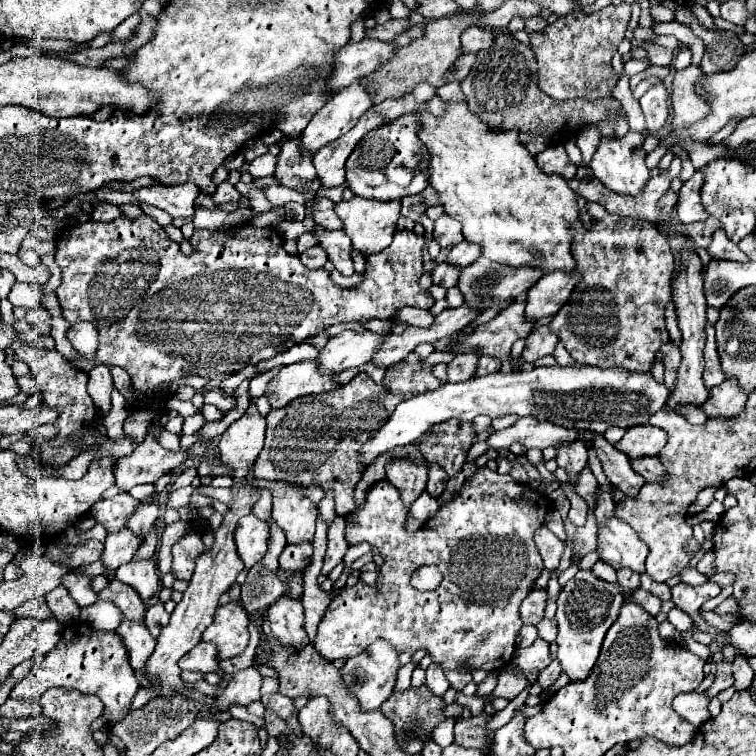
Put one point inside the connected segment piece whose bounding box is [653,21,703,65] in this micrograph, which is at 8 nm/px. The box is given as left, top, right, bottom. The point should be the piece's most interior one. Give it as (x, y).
(682, 32)

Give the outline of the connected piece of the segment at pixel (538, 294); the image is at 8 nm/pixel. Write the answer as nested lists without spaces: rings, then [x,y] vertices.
[[[561,271],[551,273],[551,275],[543,275],[527,291],[525,317],[529,321],[553,317],[567,303],[567,299],[569,299],[577,281],[579,281],[577,275],[565,275]]]

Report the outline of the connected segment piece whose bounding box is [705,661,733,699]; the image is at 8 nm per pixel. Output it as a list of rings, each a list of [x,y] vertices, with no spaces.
[[[719,663],[717,665],[717,673],[715,673],[715,681],[713,681],[713,685],[705,691],[705,695],[707,695],[707,699],[713,699],[713,697],[717,697],[723,689],[727,689],[727,687],[731,687],[733,685],[733,675],[731,675],[731,665],[729,663]]]

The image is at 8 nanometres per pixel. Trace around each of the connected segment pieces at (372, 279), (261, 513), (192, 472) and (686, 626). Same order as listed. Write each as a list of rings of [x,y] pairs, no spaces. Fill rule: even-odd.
[[[123,215],[111,223],[99,223],[89,219],[85,223],[77,223],[65,229],[57,237],[55,261],[63,271],[63,279],[55,295],[59,299],[63,319],[71,325],[79,319],[93,319],[97,323],[97,361],[105,365],[123,367],[131,377],[135,397],[143,403],[149,401],[149,405],[143,405],[139,409],[151,413],[159,409],[159,413],[155,415],[161,415],[165,409],[165,395],[159,391],[163,383],[189,375],[223,381],[247,365],[255,365],[257,361],[275,357],[277,353],[291,349],[291,345],[297,345],[303,339],[321,333],[329,325],[365,321],[371,317],[391,319],[393,313],[403,305],[419,309],[429,309],[433,305],[429,293],[419,289],[417,285],[417,279],[423,273],[423,237],[415,235],[413,231],[397,231],[393,243],[387,249],[375,255],[367,255],[367,267],[363,273],[365,281],[353,289],[337,287],[329,279],[329,273],[325,269],[307,269],[297,255],[289,255],[283,249],[283,239],[271,229],[255,229],[251,225],[235,227],[229,231],[195,229],[191,243],[195,247],[195,253],[191,257],[185,257],[179,249],[179,243],[171,241],[163,227],[147,215],[141,215],[137,219],[129,219]],[[195,275],[219,275],[219,299],[223,299],[223,343],[219,343],[219,351],[207,351],[207,323],[199,323],[199,335],[203,335],[203,351],[191,351],[191,331],[175,331],[173,323],[159,323],[159,327],[151,327],[151,323],[147,323],[147,315],[143,315],[143,303],[147,303],[151,295],[159,295],[163,287],[187,283],[187,279],[195,279]]]
[[[257,488],[259,499],[252,508],[252,513],[263,521],[271,519],[272,495],[269,490]]]
[[[193,467],[185,470],[181,475],[178,476],[169,493],[172,493],[179,488],[189,486],[196,475],[197,470]]]
[[[675,606],[668,613],[668,621],[680,632],[689,630],[693,625],[691,617]]]

